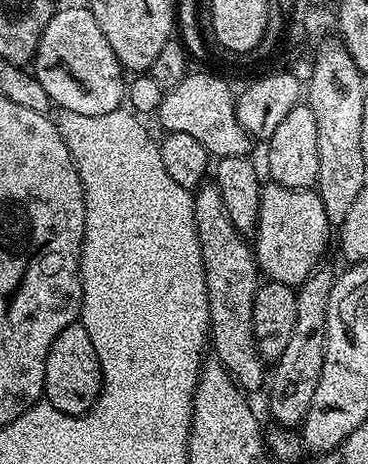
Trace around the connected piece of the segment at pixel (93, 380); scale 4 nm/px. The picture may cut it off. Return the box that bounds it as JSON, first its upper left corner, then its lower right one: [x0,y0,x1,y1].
[43,323,103,417]

